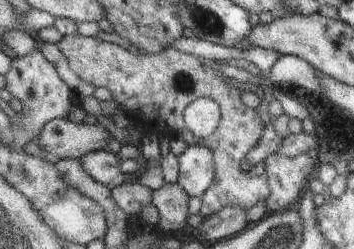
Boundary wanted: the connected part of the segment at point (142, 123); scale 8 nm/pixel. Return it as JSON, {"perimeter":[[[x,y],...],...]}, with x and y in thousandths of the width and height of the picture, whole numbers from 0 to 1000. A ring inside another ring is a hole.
{"perimeter":[[[195,137],[161,173],[169,205],[192,233],[201,277],[234,321],[263,333],[271,349],[302,349],[336,414],[381,490],[390,510],[410,510],[418,534],[446,530],[458,542],[486,534],[497,550],[523,558],[534,590],[548,582],[593,590],[610,631],[616,671],[616,711],[596,747],[590,771],[573,791],[571,863],[579,876],[607,871],[641,827],[675,827],[703,847],[709,831],[726,831],[732,815],[749,815],[766,791],[757,715],[751,699],[749,647],[734,647],[715,667],[709,687],[695,691],[684,675],[684,647],[692,631],[737,574],[749,550],[749,494],[737,462],[718,434],[701,430],[681,398],[681,361],[647,333],[636,333],[607,301],[602,277],[579,269],[573,245],[556,225],[520,213],[506,197],[472,193],[446,217],[387,221],[325,173],[291,165],[274,145],[240,145],[232,137]],[[568,394],[596,394],[619,410],[627,430],[630,486],[619,518],[607,526],[596,554],[565,554],[525,490],[528,434]]]}

